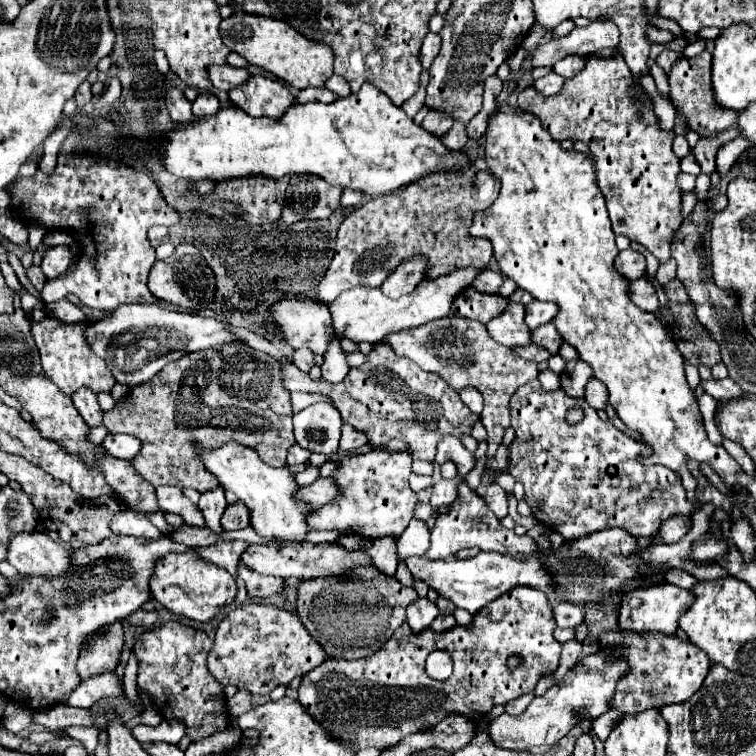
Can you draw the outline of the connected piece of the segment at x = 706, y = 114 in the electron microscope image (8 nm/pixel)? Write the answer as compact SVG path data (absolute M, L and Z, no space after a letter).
M703 50L699 56L693 58L679 58L669 72L669 86L673 106L685 116L687 124L701 138L717 136L729 126L737 124L739 114L731 112L731 108L719 108L719 104L715 104L715 96L711 92L711 54L707 50Z

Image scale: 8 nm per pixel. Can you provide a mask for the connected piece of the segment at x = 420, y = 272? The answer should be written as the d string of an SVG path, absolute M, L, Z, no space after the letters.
M413 256L399 264L381 284L381 292L389 298L399 298L403 294L411 294L417 284L427 278L427 258Z

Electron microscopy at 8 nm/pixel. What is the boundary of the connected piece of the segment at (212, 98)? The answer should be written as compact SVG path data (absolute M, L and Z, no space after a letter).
M201 92L193 102L193 112L197 118L211 118L221 110L221 102L213 92Z

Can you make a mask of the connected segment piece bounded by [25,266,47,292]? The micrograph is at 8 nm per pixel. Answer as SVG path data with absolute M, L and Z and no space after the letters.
M31 266L29 270L25 270L27 272L27 276L29 276L29 280L31 280L31 284L35 286L35 290L43 290L43 284L45 284L45 276L43 276L43 272L41 272L41 268L37 268L37 266Z

